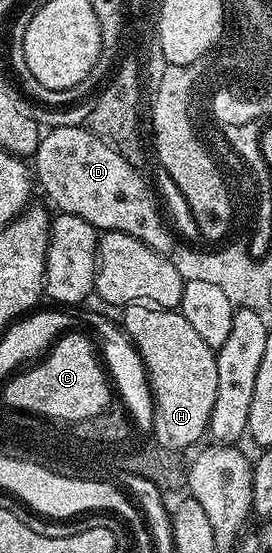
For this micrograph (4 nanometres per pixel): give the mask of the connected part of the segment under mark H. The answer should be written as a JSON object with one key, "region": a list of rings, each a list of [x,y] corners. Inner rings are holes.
{"region":[[[144,302],[136,304],[124,305],[123,312],[125,312],[125,324],[123,323],[123,331],[130,340],[133,341],[133,347],[137,349],[141,360],[145,363],[145,375],[149,378],[149,389],[153,391],[153,427],[151,429],[152,438],[158,445],[168,450],[174,448],[189,448],[192,444],[200,445],[203,437],[209,431],[209,419],[211,418],[211,406],[215,406],[215,386],[217,385],[217,357],[214,349],[207,346],[207,342],[203,342],[203,338],[199,338],[199,334],[191,327],[191,322],[187,322],[187,318],[183,318],[180,311],[166,310],[156,306],[150,306]]]}

